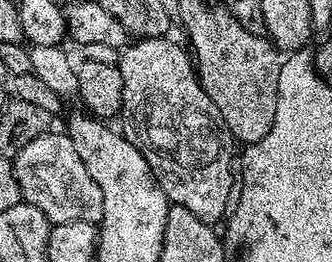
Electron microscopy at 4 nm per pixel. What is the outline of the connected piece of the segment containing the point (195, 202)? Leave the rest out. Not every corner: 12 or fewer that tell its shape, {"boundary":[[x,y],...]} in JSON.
{"boundary":[[184,45],[120,51],[119,129],[172,205],[212,223],[235,139]]}

